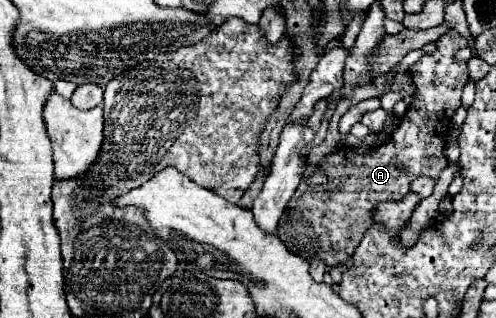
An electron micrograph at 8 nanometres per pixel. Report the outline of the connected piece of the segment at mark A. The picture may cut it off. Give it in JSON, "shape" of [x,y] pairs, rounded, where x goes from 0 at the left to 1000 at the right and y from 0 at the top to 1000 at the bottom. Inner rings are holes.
{"shape":[[[919,94],[887,113],[879,164],[855,170],[831,208],[831,258],[839,270],[835,333],[815,365],[806,403],[762,465],[746,465],[726,484],[714,465],[681,465],[653,491],[641,522],[617,522],[617,560],[609,560],[597,610],[585,623],[565,698],[560,748],[577,780],[617,818],[645,811],[661,836],[694,830],[698,811],[726,767],[734,730],[754,704],[754,660],[770,635],[798,635],[827,604],[827,572],[839,553],[887,560],[887,541],[903,522],[895,491],[895,403],[927,333],[931,277],[944,258],[944,195],[923,182],[927,151],[944,145]],[[633,535],[653,541],[661,572],[645,585],[621,579]]]}

